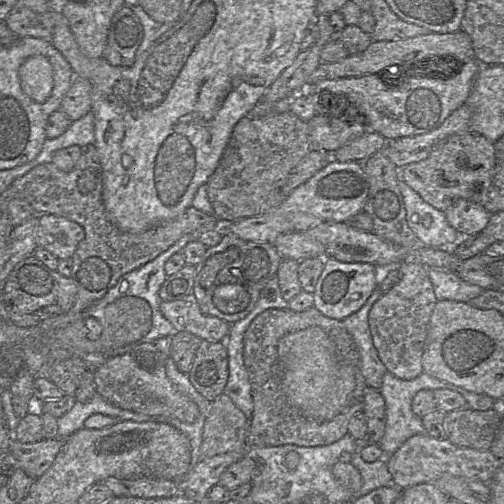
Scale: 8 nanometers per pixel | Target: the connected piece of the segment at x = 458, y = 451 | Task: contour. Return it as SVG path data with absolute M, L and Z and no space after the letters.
M426 434L414 435L407 439L395 453L386 456L386 462L393 477L393 485L399 489L422 483L434 483L440 477L449 474L489 483L503 464L503 461L495 457L490 450L459 447L447 439L435 439Z

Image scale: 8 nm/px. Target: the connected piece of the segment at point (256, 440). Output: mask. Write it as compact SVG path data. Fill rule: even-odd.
M313 306L302 312L288 308L269 309L258 315L245 332L243 359L253 399L253 414L249 422L246 448L286 444L303 447L330 445L346 436L352 417L363 412L364 393L368 387L360 371L360 355L356 344L343 321L326 317ZM312 326L320 327L331 338L335 346L336 361L340 365L353 365L356 368L355 389L350 395L349 404L340 414L328 421L315 421L305 417L290 403L283 390L284 371L278 355L278 342L288 333Z

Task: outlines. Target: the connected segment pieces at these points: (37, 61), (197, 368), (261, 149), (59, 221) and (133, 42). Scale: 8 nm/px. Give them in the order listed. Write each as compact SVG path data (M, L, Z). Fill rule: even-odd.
M42 55L28 57L20 66L19 81L24 93L37 103L45 102L53 88L53 69Z
M202 340L187 375L192 386L211 403L223 394L228 381L225 342Z
M290 111L260 118L241 118L233 128L217 168L205 184L213 214L220 220L221 225L258 216L279 206L287 198L282 192L285 178L309 151L311 147L307 121Z
M36 215L35 242L58 260L71 259L79 242L84 238L83 228L56 215Z
M124 5L111 19L102 57L112 66L131 66L143 35L139 18Z

